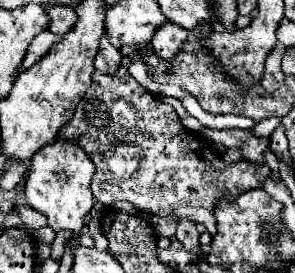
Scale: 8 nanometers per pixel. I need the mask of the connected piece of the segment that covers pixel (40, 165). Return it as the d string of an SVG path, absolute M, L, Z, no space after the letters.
M63 137L55 143L43 147L29 165L29 175L25 183L25 197L27 203L47 215L49 227L55 231L69 229L81 231L83 217L93 207L93 193L89 189L91 177L95 173L95 165L89 155L73 141L65 141Z

